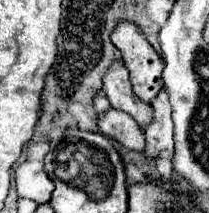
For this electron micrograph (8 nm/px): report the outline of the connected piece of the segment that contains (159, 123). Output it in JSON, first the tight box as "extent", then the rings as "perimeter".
{"extent":[143,90,173,160],"perimeter":[[[163,90],[151,102],[151,106],[155,110],[155,118],[143,130],[145,140],[147,140],[143,154],[145,154],[147,160],[159,160],[163,152],[173,150],[173,122],[171,122],[171,106],[169,106],[167,92]]]}

